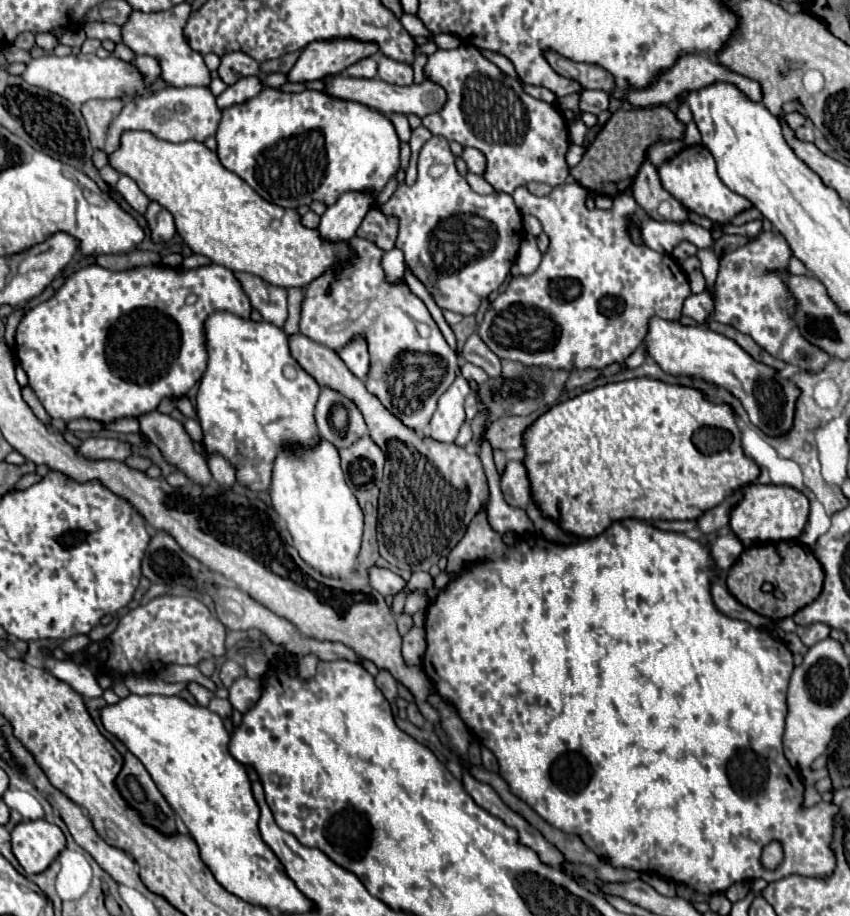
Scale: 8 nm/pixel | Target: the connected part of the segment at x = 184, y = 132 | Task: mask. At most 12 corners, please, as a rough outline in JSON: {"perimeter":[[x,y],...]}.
{"perimeter":[[165,87],[125,103],[105,153],[125,131],[169,143],[215,135],[221,111],[205,87]]}

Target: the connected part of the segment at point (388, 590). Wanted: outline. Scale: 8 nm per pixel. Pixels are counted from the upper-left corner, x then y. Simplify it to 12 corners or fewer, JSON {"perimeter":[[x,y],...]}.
{"perimeter":[[389,569],[369,571],[371,587],[381,595],[397,595],[407,585]]}

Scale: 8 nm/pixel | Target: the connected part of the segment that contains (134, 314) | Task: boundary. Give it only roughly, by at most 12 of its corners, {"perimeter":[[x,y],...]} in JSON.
{"perimeter":[[89,265],[15,351],[53,419],[183,397],[233,271]]}

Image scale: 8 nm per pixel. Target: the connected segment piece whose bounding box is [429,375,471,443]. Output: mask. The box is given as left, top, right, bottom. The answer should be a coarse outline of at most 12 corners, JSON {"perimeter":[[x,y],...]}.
{"perimeter":[[459,375],[441,395],[429,437],[453,443],[465,423],[463,401],[471,393]]}

